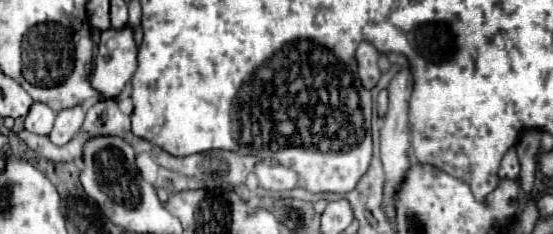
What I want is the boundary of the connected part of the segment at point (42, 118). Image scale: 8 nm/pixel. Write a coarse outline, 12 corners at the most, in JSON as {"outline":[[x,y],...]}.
{"outline":[[33,102],[25,130],[49,134],[55,112],[45,102]]}

